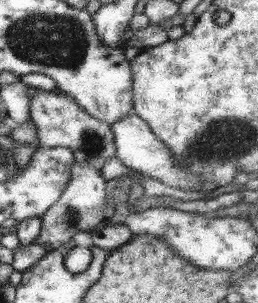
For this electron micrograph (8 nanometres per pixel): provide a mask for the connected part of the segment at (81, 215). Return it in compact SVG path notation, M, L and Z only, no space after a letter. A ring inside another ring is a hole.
M75 161L71 166L71 180L65 187L60 199L42 218L40 235L31 244L47 246L49 250L66 250L73 245L73 237L83 231L94 231L96 226L105 221L106 185L105 177L99 168L89 166L85 162Z

